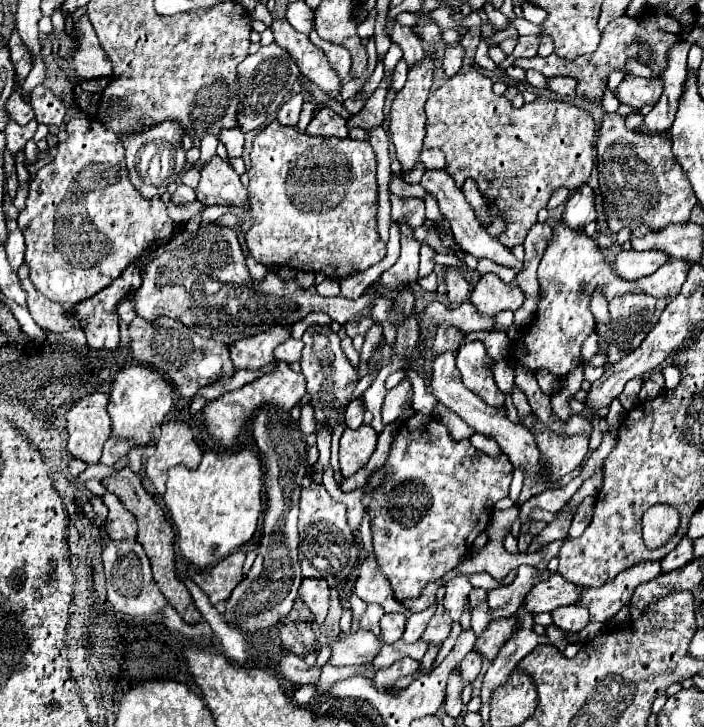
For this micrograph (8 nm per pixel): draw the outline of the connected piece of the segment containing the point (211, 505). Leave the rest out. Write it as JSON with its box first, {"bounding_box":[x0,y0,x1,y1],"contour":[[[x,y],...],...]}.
{"bounding_box":[163,450,263,570],"contour":[[[241,450],[233,454],[207,452],[203,454],[197,470],[189,470],[187,466],[173,466],[169,470],[167,492],[163,494],[163,498],[171,512],[171,520],[177,528],[179,550],[187,562],[191,562],[199,570],[211,568],[231,552],[239,550],[241,544],[251,540],[251,536],[257,530],[259,516],[263,512],[263,476],[263,464],[253,450]]]}

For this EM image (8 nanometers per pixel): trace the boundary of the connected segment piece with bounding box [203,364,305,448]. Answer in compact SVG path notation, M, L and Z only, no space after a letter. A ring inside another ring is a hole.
M277 364L273 374L267 374L235 392L227 392L213 402L207 402L207 406L203 408L203 418L205 418L209 434L217 438L225 448L229 448L259 406L275 404L283 410L291 410L303 398L303 394L305 394L305 376L293 372L287 364Z

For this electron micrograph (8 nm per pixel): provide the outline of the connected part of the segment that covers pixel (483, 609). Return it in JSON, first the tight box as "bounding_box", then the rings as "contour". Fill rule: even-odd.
{"bounding_box":[471,602,489,636],"contour":[[[479,602],[471,610],[471,628],[479,636],[479,632],[483,632],[487,626],[489,626],[489,606],[487,602]]]}

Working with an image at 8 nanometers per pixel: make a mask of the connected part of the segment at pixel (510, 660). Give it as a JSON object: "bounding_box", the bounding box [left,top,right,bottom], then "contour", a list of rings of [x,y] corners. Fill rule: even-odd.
{"bounding_box":[481,604,552,704],"contour":[[[521,604],[519,610],[515,612],[517,616],[517,630],[511,634],[511,638],[501,646],[497,658],[493,660],[491,668],[487,670],[483,678],[483,690],[481,690],[481,700],[483,704],[489,704],[491,690],[507,682],[509,672],[517,666],[517,662],[533,652],[537,646],[552,644],[547,636],[539,636],[533,632],[533,614]]]}

